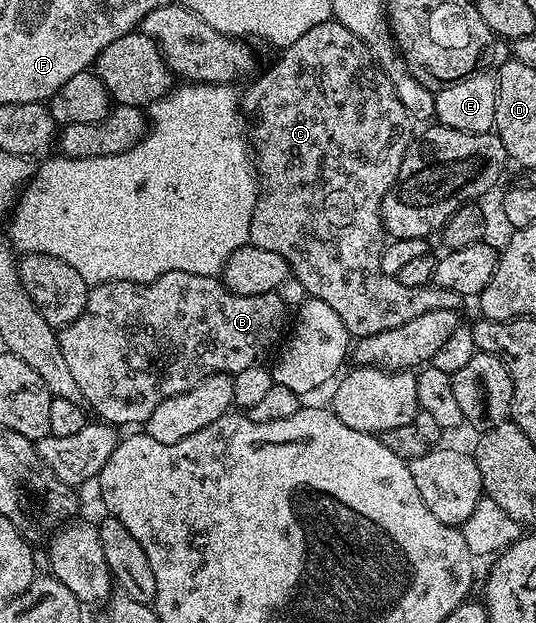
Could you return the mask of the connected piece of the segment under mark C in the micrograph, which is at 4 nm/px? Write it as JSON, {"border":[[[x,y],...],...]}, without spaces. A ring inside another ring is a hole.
{"border":[[[329,19],[313,26],[313,30],[305,30],[297,42],[293,42],[288,48],[282,49],[279,61],[272,68],[267,68],[251,85],[247,92],[241,96],[241,112],[249,125],[249,143],[253,149],[253,163],[255,175],[259,182],[259,197],[253,210],[253,222],[251,223],[250,243],[261,246],[265,250],[273,250],[273,254],[281,254],[285,262],[291,267],[291,276],[301,282],[304,293],[308,297],[315,297],[331,306],[341,317],[346,319],[347,328],[352,337],[368,336],[369,334],[381,334],[381,330],[393,330],[393,326],[401,323],[401,318],[425,314],[429,310],[438,308],[458,309],[461,298],[455,292],[444,288],[428,286],[426,288],[410,288],[401,286],[398,278],[387,276],[381,270],[381,254],[385,243],[385,229],[383,219],[379,216],[379,207],[383,201],[383,195],[390,190],[397,178],[397,170],[401,170],[401,162],[407,153],[407,147],[413,139],[413,121],[411,115],[401,106],[401,98],[393,90],[389,78],[380,70],[371,51],[345,26],[341,26],[335,19]]]}

